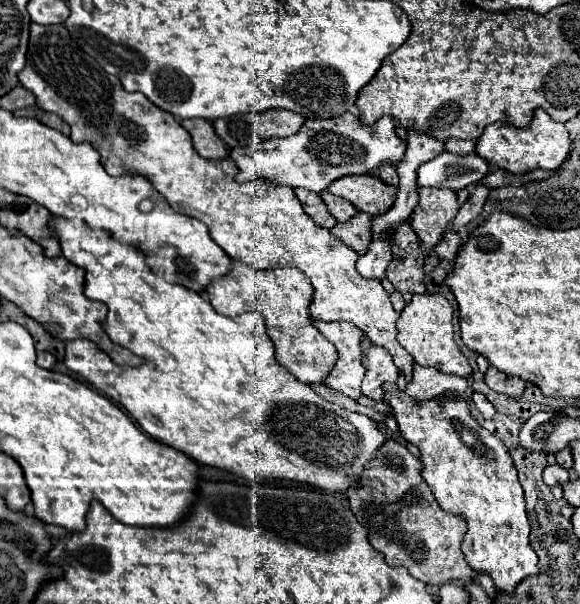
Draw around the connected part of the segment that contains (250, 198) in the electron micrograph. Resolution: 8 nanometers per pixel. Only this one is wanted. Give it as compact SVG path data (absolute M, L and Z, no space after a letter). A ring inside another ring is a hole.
M40 24L30 26L30 46L26 54L26 66L22 72L18 72L18 80L26 90L30 90L36 96L38 106L42 110L58 114L70 126L72 130L70 138L74 142L90 142L100 152L100 162L110 176L122 176L122 174L144 176L176 212L204 222L210 230L212 240L232 260L240 260L254 270L272 270L286 266L302 270L314 286L310 316L314 320L324 322L340 322L340 320L354 322L364 332L364 336L370 338L372 344L386 348L392 354L398 370L406 376L406 380L408 382L412 380L414 358L396 340L396 320L400 314L392 308L388 292L382 288L380 280L368 280L358 274L354 266L358 260L356 252L352 252L352 248L334 238L326 228L312 222L312 218L304 212L300 200L296 200L292 188L268 184L268 180L252 180L246 184L234 182L238 168L236 164L232 164L230 158L214 162L204 160L200 154L196 154L196 150L192 148L192 140L188 138L188 132L170 112L160 110L140 92L124 92L120 80L116 80L116 76L108 76L108 72L104 72L102 66L76 44L76 40L62 24L52 28L44 28Z

